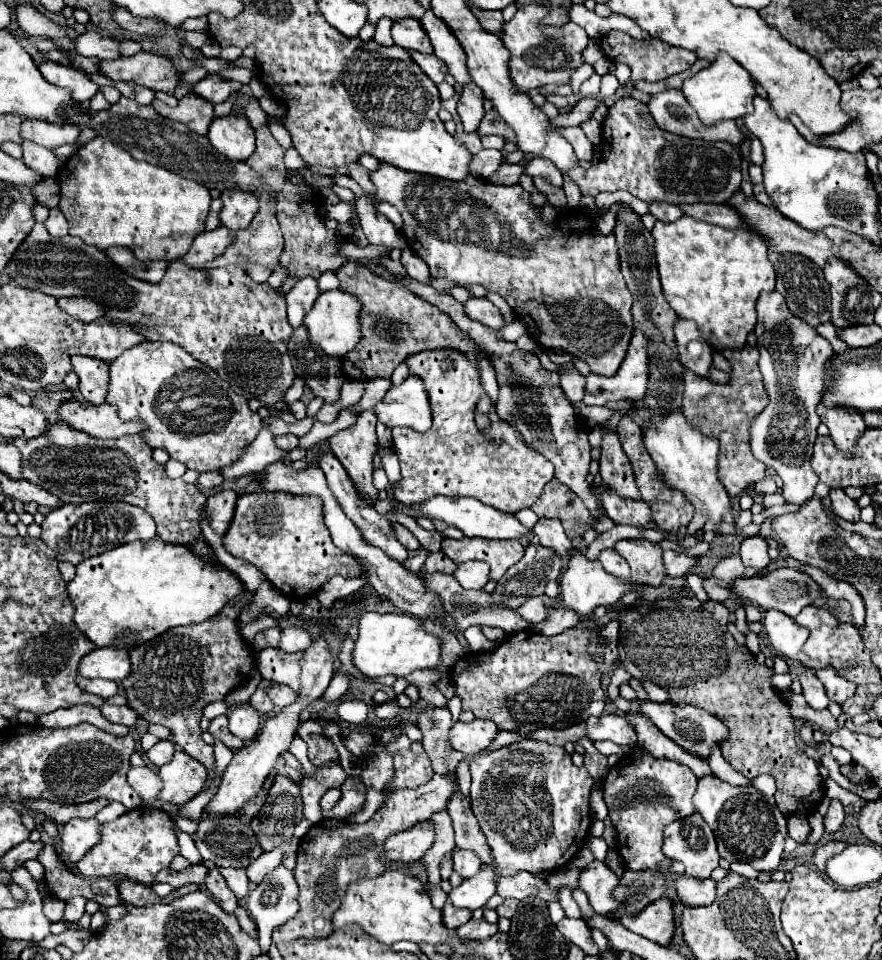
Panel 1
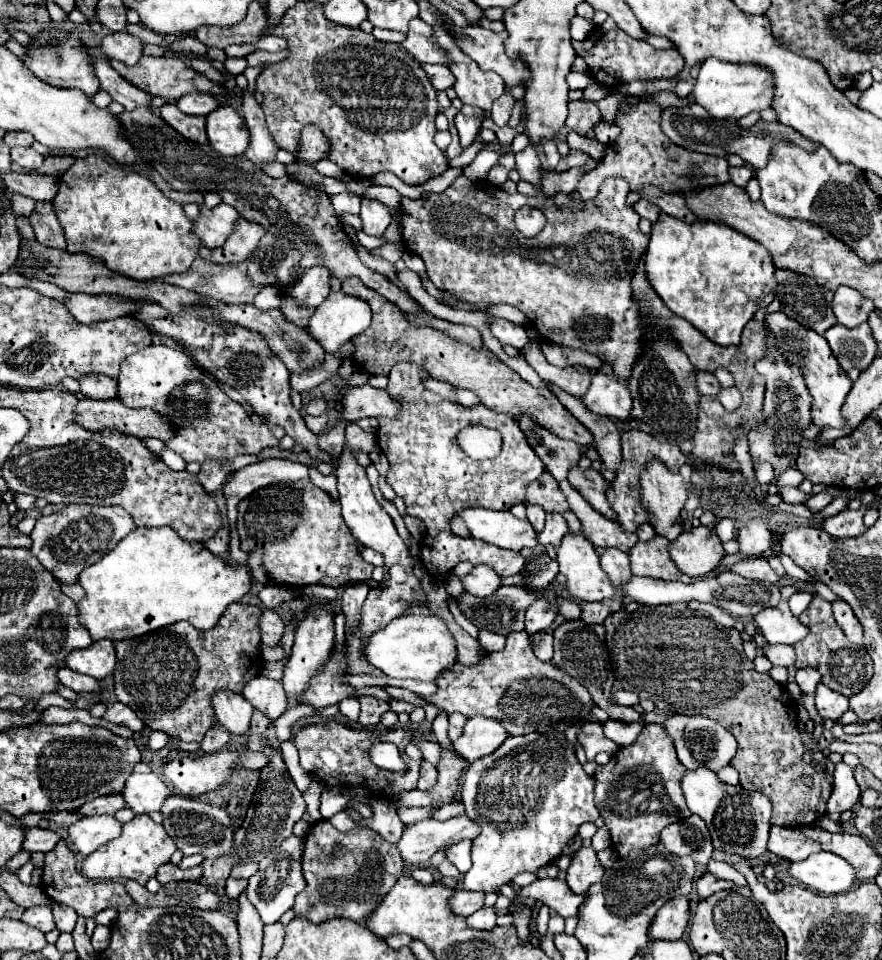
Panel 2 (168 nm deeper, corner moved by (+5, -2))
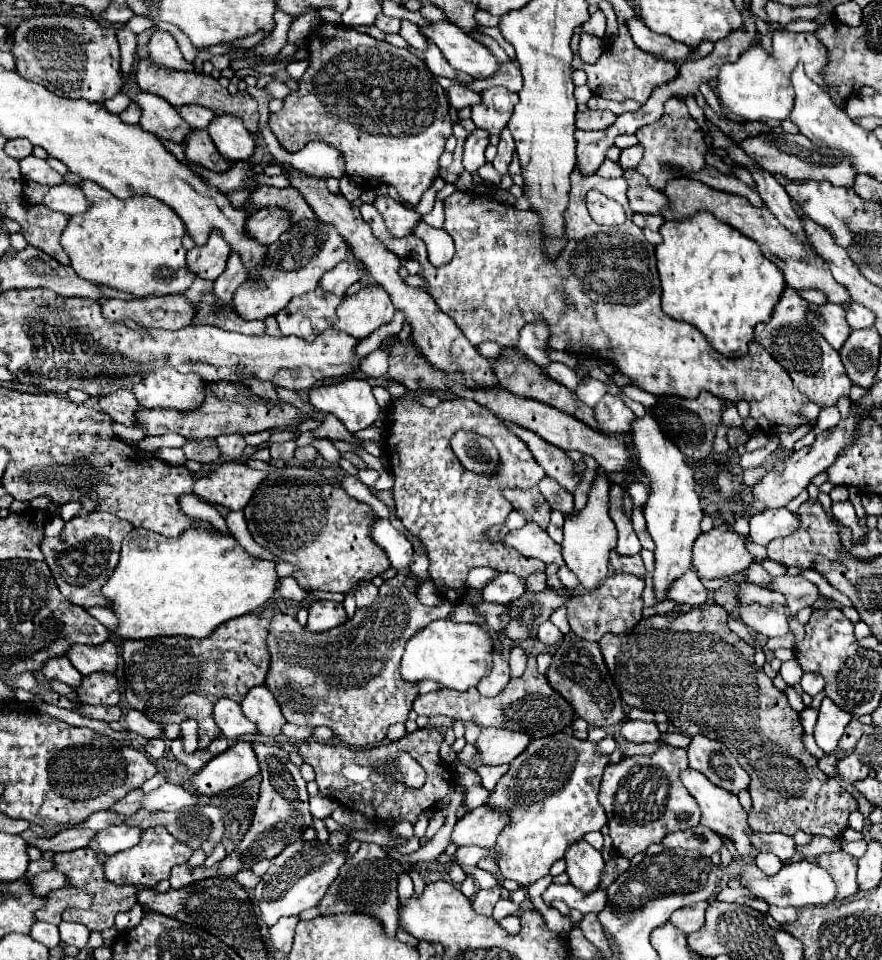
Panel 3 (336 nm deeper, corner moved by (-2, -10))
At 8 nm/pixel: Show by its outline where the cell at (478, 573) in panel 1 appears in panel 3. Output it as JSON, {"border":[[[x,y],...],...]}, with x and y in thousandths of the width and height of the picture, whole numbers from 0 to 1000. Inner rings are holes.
{"border":[[[569,596],[546,613],[546,623],[549,623],[549,627],[578,629],[578,625],[585,625],[594,617],[596,615],[594,615],[594,604],[592,602]]]}

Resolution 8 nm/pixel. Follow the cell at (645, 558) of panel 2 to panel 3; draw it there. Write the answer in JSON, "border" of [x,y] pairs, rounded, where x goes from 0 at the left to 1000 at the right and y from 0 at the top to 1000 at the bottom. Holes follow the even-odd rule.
{"border":[[[787,594],[776,596],[771,602],[766,602],[757,615],[755,623],[764,625],[769,629],[782,629],[782,631],[794,631],[800,625],[800,613],[794,606],[791,598]]]}

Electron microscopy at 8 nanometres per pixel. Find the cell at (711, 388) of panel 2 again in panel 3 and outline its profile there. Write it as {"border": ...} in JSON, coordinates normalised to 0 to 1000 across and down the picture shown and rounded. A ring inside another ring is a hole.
{"border":[[[821,419],[821,427],[819,427],[819,440],[823,442],[823,444],[828,444],[828,446],[839,446],[841,444],[841,435],[839,435],[839,431],[834,429],[834,423],[832,421],[828,421],[828,419]]]}

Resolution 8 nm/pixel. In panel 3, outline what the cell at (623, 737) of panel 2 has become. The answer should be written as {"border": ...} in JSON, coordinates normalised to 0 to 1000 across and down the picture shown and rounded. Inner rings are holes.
{"border":[[[710,750],[705,754],[705,760],[703,765],[714,771],[714,773],[744,773],[748,771],[748,760],[744,758],[744,754],[735,754],[735,752],[728,752],[728,750]]]}

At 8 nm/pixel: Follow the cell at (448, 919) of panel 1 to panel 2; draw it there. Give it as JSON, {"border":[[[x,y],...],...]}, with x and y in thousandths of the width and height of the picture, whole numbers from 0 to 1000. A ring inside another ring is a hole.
{"border":[[[518,925],[516,933],[511,935],[511,946],[516,952],[529,956],[548,944],[548,935],[550,935],[550,931],[545,931],[545,929],[529,929],[525,925]]]}

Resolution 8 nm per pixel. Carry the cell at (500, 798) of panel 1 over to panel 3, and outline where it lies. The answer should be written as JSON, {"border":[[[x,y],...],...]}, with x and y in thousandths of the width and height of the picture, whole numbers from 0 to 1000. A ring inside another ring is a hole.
{"border":[[[642,763],[603,771],[596,783],[578,794],[576,804],[565,813],[551,835],[556,842],[569,842],[578,852],[562,877],[571,915],[585,917],[590,923],[608,919],[624,908],[630,896],[639,894],[646,879],[689,856],[678,835],[678,819],[687,796],[689,788],[678,788],[676,775],[660,773]]]}

